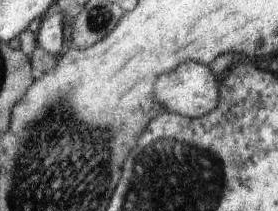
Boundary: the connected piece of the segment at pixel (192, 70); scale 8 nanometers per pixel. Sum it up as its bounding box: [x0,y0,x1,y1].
[155,61,219,118]

